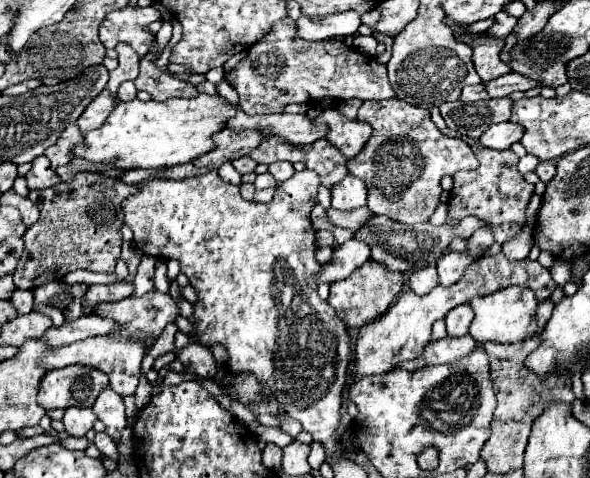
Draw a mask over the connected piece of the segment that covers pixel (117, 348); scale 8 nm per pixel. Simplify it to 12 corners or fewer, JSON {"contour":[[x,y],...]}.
{"contour":[[90,337],[46,351],[46,371],[78,365],[134,395],[144,343]]}

